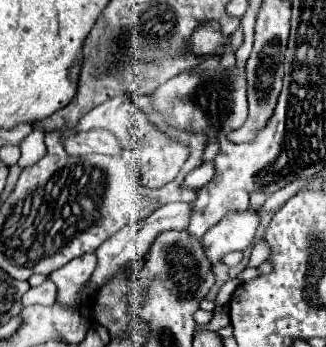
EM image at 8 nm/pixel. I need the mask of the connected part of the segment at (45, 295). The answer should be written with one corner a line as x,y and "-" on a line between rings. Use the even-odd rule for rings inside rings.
47,280
47,282
43,282
41,286
31,288
31,290
23,296
23,306
35,306
35,304
51,306
51,304
55,302
55,296
57,296
57,288
53,286
51,280

